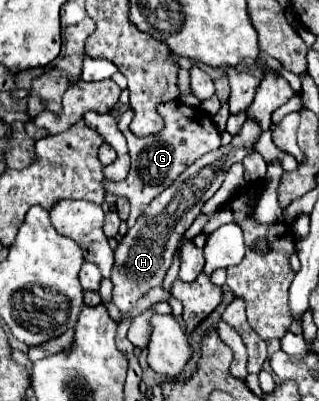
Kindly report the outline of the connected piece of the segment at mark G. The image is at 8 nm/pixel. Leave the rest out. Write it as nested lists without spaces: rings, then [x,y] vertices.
[[[181,101],[161,103],[157,107],[157,111],[165,123],[165,127],[161,129],[161,135],[151,135],[151,137],[133,135],[129,129],[133,111],[125,111],[117,123],[119,131],[127,139],[127,147],[129,147],[129,155],[131,155],[131,171],[129,171],[127,179],[121,183],[107,181],[105,191],[115,193],[115,195],[123,195],[129,199],[129,203],[131,203],[131,215],[127,219],[129,227],[133,227],[133,223],[143,213],[143,209],[161,191],[165,191],[175,181],[175,177],[181,175],[181,171],[185,171],[189,165],[193,165],[201,155],[205,155],[221,145],[221,133],[217,131],[213,119],[209,115],[205,115],[205,111],[195,109],[195,107],[187,107]]]

